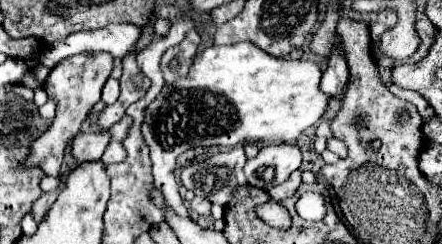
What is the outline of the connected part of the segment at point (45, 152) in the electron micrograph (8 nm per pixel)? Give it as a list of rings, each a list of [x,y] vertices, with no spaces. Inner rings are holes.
[[[94,53],[94,55],[74,55],[62,59],[46,79],[48,99],[56,101],[56,117],[52,125],[32,143],[32,155],[28,157],[28,165],[40,167],[46,175],[60,175],[60,165],[66,153],[68,143],[80,133],[80,125],[86,121],[88,111],[100,101],[100,91],[110,77],[113,69],[113,57],[110,53]]]

